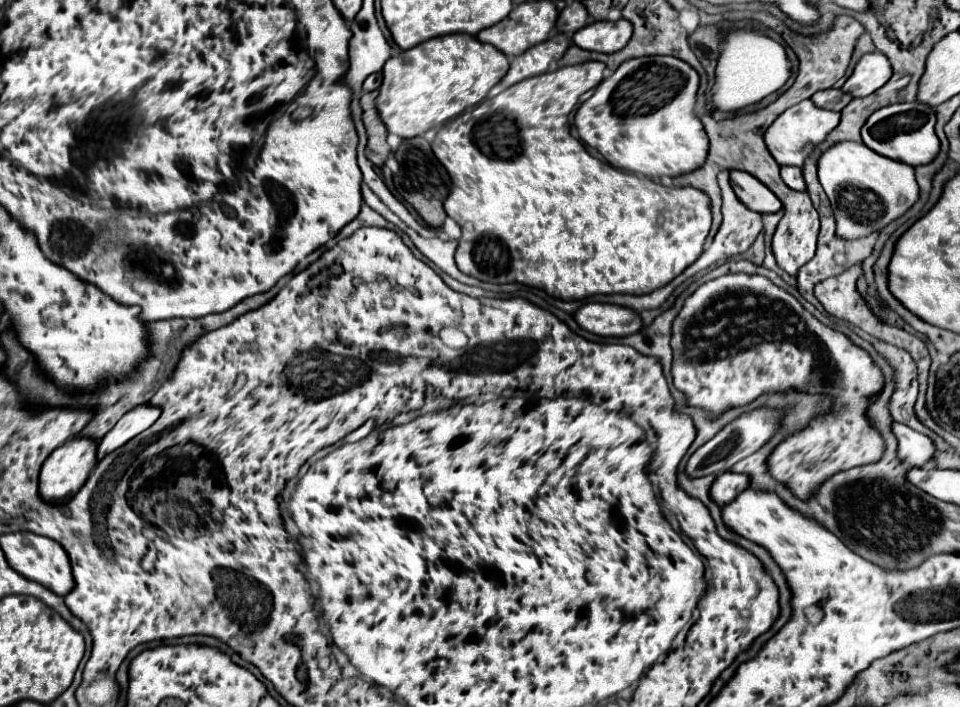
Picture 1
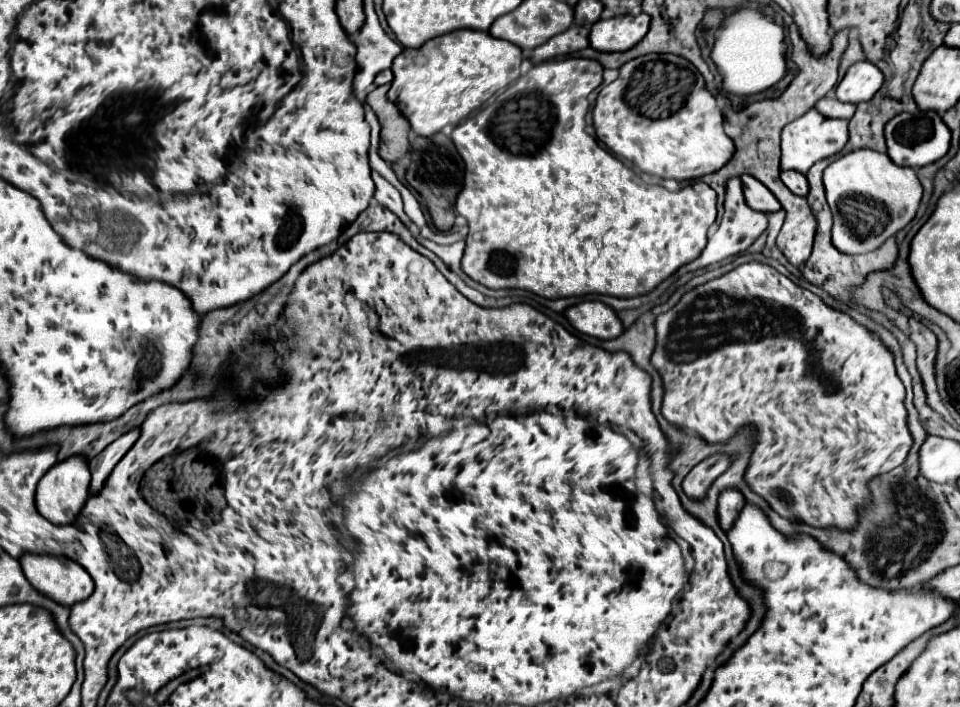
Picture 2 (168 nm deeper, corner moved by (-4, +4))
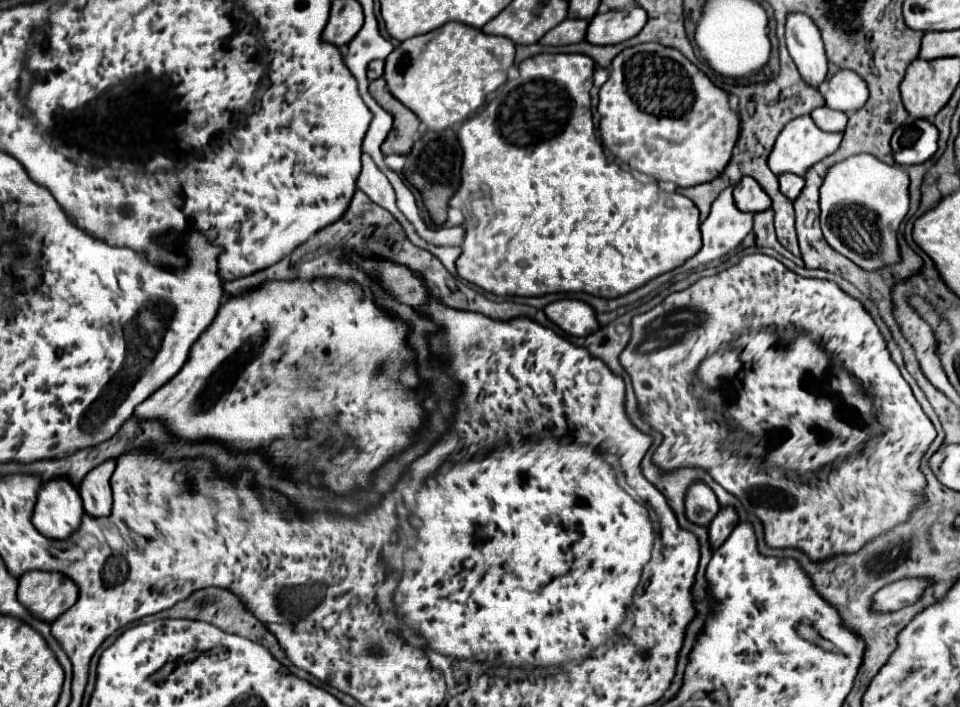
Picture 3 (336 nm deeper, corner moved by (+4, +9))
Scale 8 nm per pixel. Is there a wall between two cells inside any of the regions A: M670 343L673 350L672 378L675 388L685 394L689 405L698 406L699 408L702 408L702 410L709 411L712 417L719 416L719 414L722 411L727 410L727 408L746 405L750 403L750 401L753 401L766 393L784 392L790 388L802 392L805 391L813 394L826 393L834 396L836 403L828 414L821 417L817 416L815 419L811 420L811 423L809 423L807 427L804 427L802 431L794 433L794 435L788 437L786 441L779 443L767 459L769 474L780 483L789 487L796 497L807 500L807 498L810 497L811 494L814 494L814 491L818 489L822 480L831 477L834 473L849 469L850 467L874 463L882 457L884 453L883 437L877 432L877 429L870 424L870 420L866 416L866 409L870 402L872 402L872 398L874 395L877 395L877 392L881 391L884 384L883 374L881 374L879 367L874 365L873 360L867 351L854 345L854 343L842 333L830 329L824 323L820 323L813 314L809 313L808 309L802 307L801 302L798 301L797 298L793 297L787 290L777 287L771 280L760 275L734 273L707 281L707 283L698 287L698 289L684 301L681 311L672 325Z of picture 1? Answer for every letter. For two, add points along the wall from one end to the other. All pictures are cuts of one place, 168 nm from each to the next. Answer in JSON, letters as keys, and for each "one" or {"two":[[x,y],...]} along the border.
{"A":"one"}

